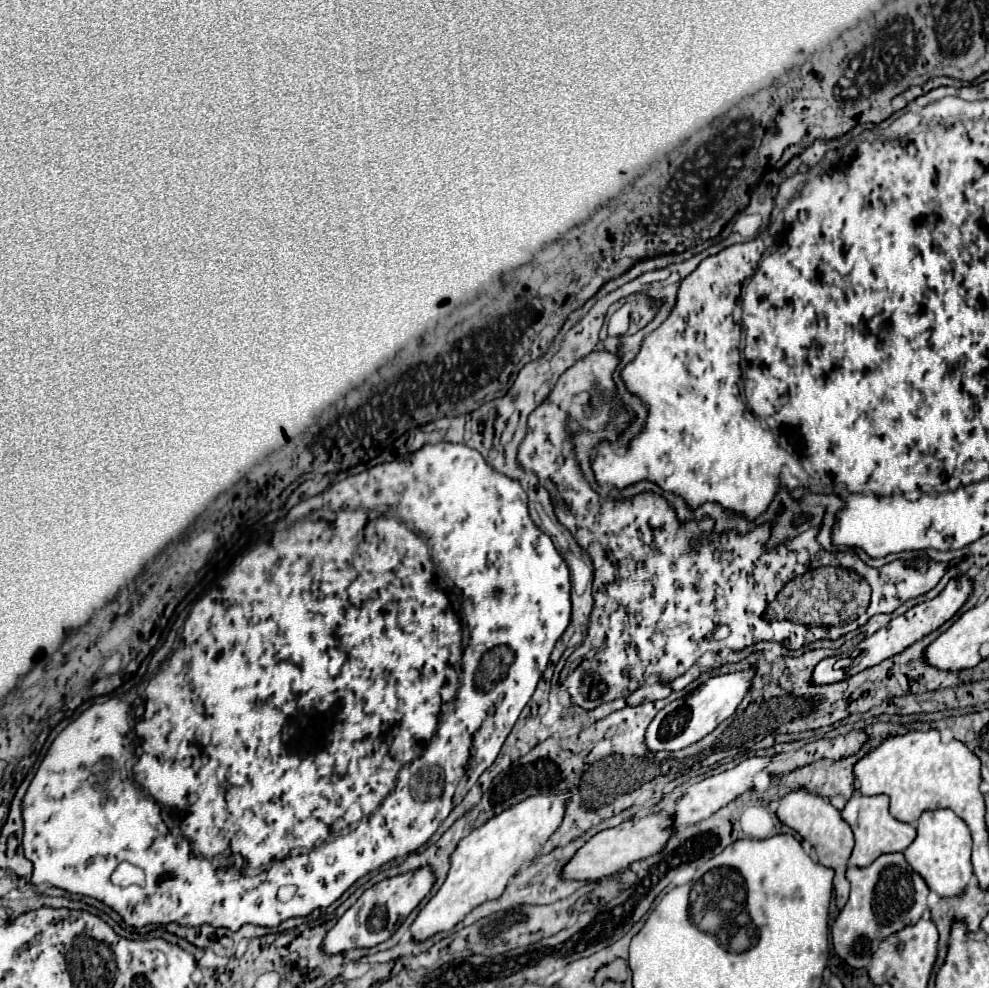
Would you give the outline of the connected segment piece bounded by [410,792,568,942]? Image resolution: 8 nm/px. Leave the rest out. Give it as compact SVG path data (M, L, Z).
M568 792L532 796L516 804L516 808L510 808L508 812L494 816L484 826L472 830L466 838L462 838L450 856L450 870L444 884L418 912L416 920L410 926L412 940L424 942L426 938L438 932L448 932L458 922L462 922L464 916L472 912L476 906L500 898L508 880L524 866L526 860L532 860L548 842L548 838L556 832L564 816L566 802Z

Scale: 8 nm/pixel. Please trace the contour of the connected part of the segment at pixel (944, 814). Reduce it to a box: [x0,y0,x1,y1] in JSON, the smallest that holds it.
[904,810,972,898]

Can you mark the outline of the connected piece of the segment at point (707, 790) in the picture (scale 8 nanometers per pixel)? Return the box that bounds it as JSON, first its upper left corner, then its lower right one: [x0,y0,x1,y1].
[674,758,770,830]

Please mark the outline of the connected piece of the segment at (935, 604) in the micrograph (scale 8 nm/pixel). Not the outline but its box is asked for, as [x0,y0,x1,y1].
[810,576,972,684]

